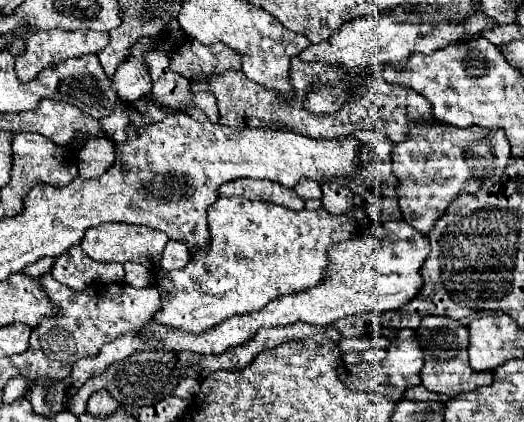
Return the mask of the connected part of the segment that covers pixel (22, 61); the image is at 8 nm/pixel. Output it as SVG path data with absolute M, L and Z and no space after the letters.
M56 28L56 30L30 30L24 36L24 42L26 42L26 48L16 58L16 72L22 80L32 80L42 68L46 68L50 64L58 64L58 62L68 60L68 58L78 58L84 54L100 52L102 48L108 46L110 36L108 36L108 32L88 32L88 30L68 32L68 30Z

